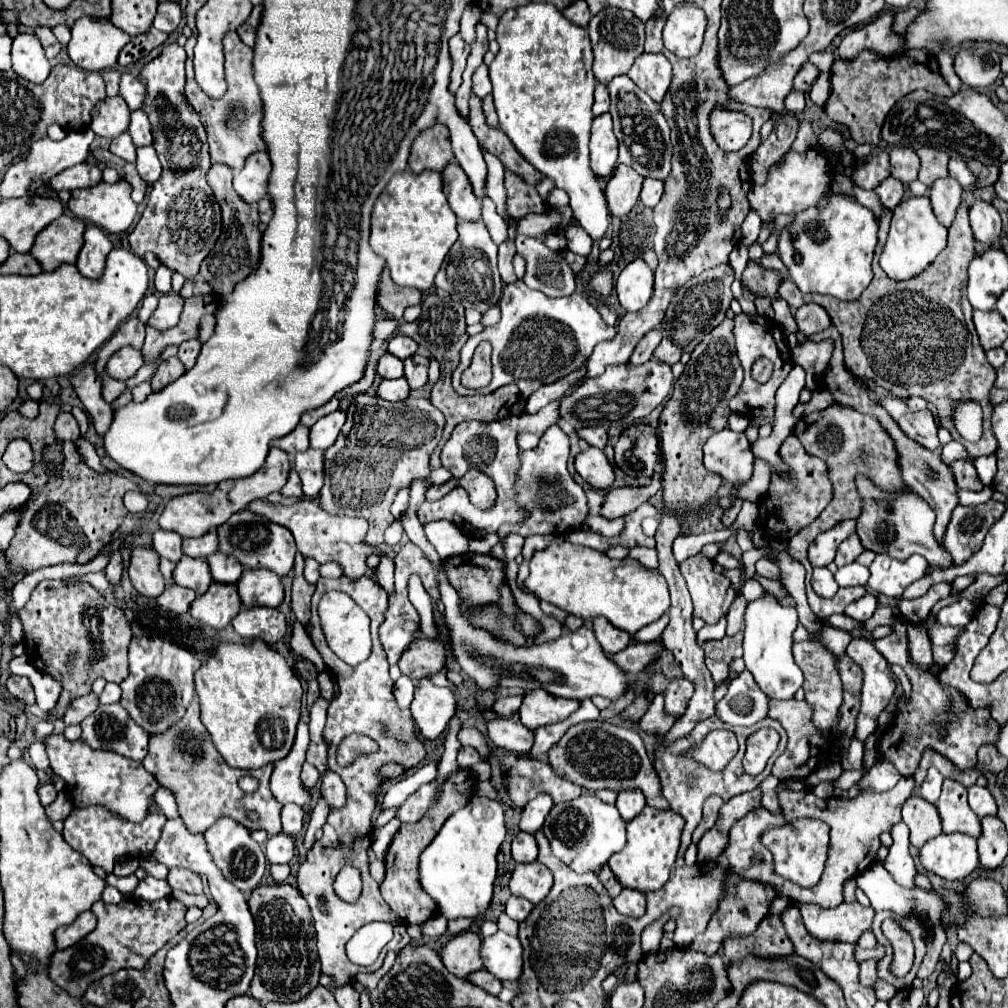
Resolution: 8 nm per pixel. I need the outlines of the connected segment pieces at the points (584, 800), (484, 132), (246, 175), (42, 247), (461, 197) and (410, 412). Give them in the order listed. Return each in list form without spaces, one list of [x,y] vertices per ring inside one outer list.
[[[582,793],[570,803],[554,805],[544,821],[542,831],[548,837],[554,855],[576,873],[598,873],[600,867],[626,845],[626,821],[618,815],[614,805],[602,803],[592,793]]]
[[[474,93],[470,95],[470,117],[468,123],[480,143],[482,149],[486,149],[488,153],[496,155],[502,165],[510,171],[514,171],[516,175],[520,175],[526,183],[534,185],[536,179],[540,179],[542,175],[516,151],[516,147],[510,143],[510,139],[496,127],[490,127],[484,119],[482,113],[482,99],[478,99]]]
[[[266,151],[252,153],[246,159],[244,169],[234,177],[236,193],[250,205],[256,205],[262,197],[268,195],[268,177],[272,165]]]
[[[62,215],[60,219],[44,227],[42,233],[38,233],[30,255],[38,259],[44,271],[54,271],[62,263],[76,263],[78,251],[84,243],[82,235],[84,221],[78,217]]]
[[[456,161],[450,163],[450,167],[446,167],[446,171],[442,171],[442,179],[444,179],[444,193],[448,197],[452,211],[456,213],[456,217],[468,219],[468,221],[482,219],[480,217],[482,203],[474,197],[470,181]]]
[[[360,393],[352,399],[348,407],[348,419],[332,447],[326,449],[326,481],[320,489],[320,507],[330,515],[352,515],[368,521],[370,529],[366,541],[370,545],[380,545],[384,541],[384,531],[390,527],[394,517],[390,515],[390,505],[394,495],[402,487],[410,487],[412,481],[422,479],[430,473],[428,461],[430,453],[438,445],[444,431],[444,415],[428,401],[418,397],[408,397],[398,403],[384,401],[380,397],[370,397]]]

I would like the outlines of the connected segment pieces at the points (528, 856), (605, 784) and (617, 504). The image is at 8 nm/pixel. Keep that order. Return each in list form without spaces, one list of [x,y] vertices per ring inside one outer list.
[[[520,831],[514,839],[512,839],[512,859],[516,863],[532,863],[538,857],[538,845],[532,833],[524,833]]]
[[[588,721],[588,723],[574,725],[548,751],[548,763],[550,767],[554,767],[556,775],[570,779],[584,789],[590,789],[590,791],[610,789],[618,793],[622,789],[638,787],[642,789],[646,803],[650,807],[668,809],[668,803],[662,797],[660,779],[644,751],[644,743],[638,731],[632,727],[614,725],[610,721]]]
[[[661,472],[656,473],[653,481],[644,487],[640,485],[638,487],[618,487],[618,489],[608,491],[606,501],[602,503],[600,515],[608,521],[614,521],[614,519],[626,517],[628,513],[636,511],[642,503],[646,503],[656,491],[661,489],[661,475]]]

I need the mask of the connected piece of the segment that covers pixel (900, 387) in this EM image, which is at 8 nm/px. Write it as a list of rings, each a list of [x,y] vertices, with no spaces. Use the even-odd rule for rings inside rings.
[[[960,205],[954,223],[948,229],[946,249],[918,277],[894,281],[876,263],[872,283],[854,303],[842,303],[840,299],[830,299],[830,295],[806,295],[798,291],[792,279],[784,279],[780,283],[780,297],[792,309],[810,301],[822,305],[828,311],[832,325],[842,335],[848,371],[860,379],[864,377],[872,387],[886,389],[894,397],[908,399],[916,395],[930,401],[938,411],[940,425],[950,431],[954,441],[960,441],[966,447],[970,459],[976,459],[996,451],[996,439],[990,427],[992,405],[988,399],[996,379],[996,369],[988,363],[986,353],[978,343],[976,329],[970,321],[972,307],[966,307],[962,301],[962,289],[968,281],[966,269],[972,257],[974,233],[968,219],[968,205]],[[864,325],[866,341],[860,341]],[[960,399],[974,399],[984,409],[984,435],[978,443],[964,441],[952,427],[952,403]]]

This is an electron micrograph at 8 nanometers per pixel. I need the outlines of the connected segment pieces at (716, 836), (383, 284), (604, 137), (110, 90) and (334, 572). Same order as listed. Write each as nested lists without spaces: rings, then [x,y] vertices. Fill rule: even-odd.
[[[718,827],[710,829],[710,833],[706,833],[700,843],[698,843],[698,857],[696,863],[708,863],[710,859],[716,859],[720,855],[720,851],[726,847],[728,837],[724,837]]]
[[[388,269],[382,271],[378,283],[378,305],[394,319],[402,319],[402,313],[410,305],[420,303],[420,291],[410,287],[398,287],[392,283]]]
[[[604,113],[594,117],[592,123],[590,169],[600,177],[608,177],[614,171],[616,159],[618,159],[618,141],[614,137],[612,117]]]
[[[104,71],[104,83],[106,83],[106,95],[118,95],[118,81],[120,81],[120,71]]]
[[[324,563],[320,567],[320,575],[322,577],[328,577],[328,579],[336,579],[336,577],[342,577],[342,567],[338,563]]]

